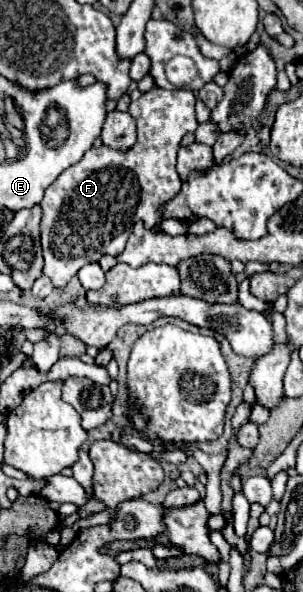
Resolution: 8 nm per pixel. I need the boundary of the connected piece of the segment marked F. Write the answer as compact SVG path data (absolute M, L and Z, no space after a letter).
M152 87L148 93L142 93L140 99L130 103L130 113L136 115L138 139L128 151L116 151L112 147L92 147L82 161L68 167L60 177L46 189L42 207L42 251L44 251L44 275L48 275L54 287L64 287L84 265L98 261L104 253L120 255L124 251L130 229L136 221L142 221L144 227L152 229L160 223L158 207L172 199L180 191L180 175L176 171L176 153L180 149L182 137L190 131L196 131L196 97L190 89L166 91Z

